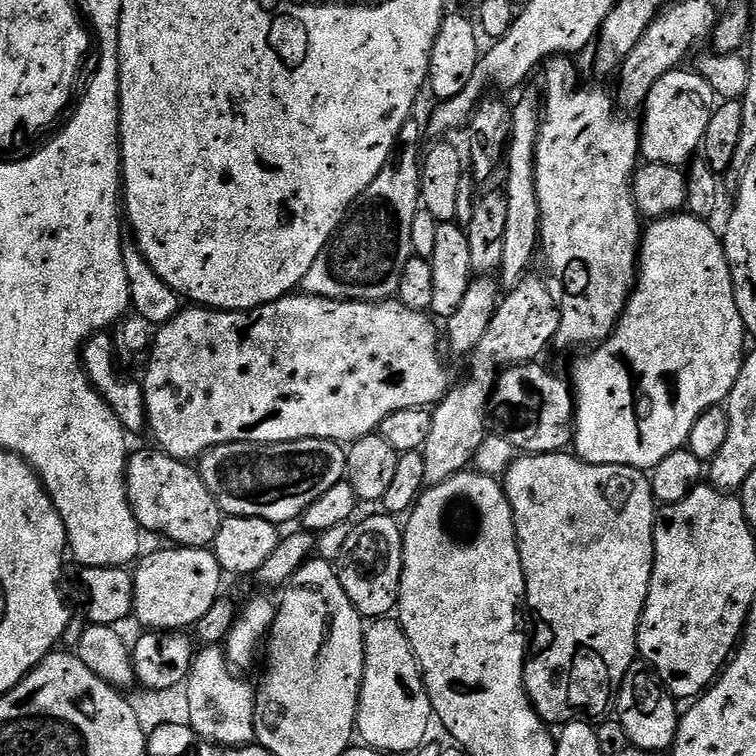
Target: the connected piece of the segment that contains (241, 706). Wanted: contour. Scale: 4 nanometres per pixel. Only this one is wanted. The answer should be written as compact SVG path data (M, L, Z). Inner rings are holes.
M221 645L201 647L193 655L192 668L187 678L190 688L190 726L203 740L211 740L214 744L230 748L239 748L241 744L251 744L256 740L256 688L248 685L240 676L243 675L237 674L228 663Z

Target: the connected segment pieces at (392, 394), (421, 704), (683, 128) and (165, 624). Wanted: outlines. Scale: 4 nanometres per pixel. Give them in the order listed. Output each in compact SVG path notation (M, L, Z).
M289 294L281 300L251 308L249 312L218 312L214 308L188 306L179 312L170 322L159 325L150 344L152 357L148 360L148 369L142 375L142 387L146 398L146 414L148 415L148 432L157 440L159 451L175 460L185 462L197 458L223 444L281 444L306 438L319 440L335 440L345 446L353 440L361 440L363 436L371 436L379 429L380 424L390 418L390 414L398 414L398 410L411 408L428 408L435 406L448 395L448 372L444 369L444 360L440 357L442 340L436 337L433 317L423 312L415 312L402 306L399 300L331 300L325 296L309 296L307 294Z
M376 618L364 630L364 680L360 683L360 710L356 713L356 727L365 745L377 748L381 754L388 752L415 753L424 744L428 735L428 723L433 723L434 713L428 692L424 688L424 678L420 674L420 664L412 652L412 644L406 638L399 619Z
M677 70L662 74L662 78L658 78L658 82L654 82L650 94L642 105L644 120L639 121L640 154L649 164L665 164L675 168L684 168L693 159L691 156L695 152L697 155L701 151L706 126L710 126L710 118L718 103L718 97L716 91L710 86L710 82L706 82L706 78L702 78L699 72L695 70L684 71Z
M164 547L168 548L161 552L152 552L148 557L145 555L135 565L132 577L132 611L135 619L138 618L145 624L145 629L188 630L200 621L202 614L206 614L206 610L210 610L210 606L214 606L214 602L221 595L220 563L216 555L207 548Z

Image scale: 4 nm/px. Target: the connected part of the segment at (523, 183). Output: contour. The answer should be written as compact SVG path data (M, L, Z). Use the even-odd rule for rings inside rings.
M526 93L510 113L510 119L512 130L504 159L504 172L506 170L504 193L507 198L506 233L503 239L505 253L502 254L502 266L498 273L501 289L506 292L513 289L527 275L540 244L540 203L537 200L535 161L536 144L542 123L539 98L537 100L532 93Z

